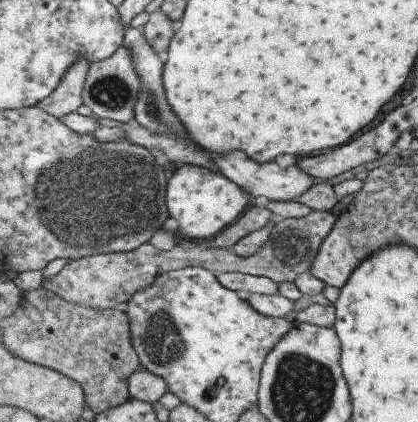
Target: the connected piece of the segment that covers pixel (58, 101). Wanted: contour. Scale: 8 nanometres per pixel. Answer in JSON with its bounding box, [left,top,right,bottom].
[38,58,90,120]

